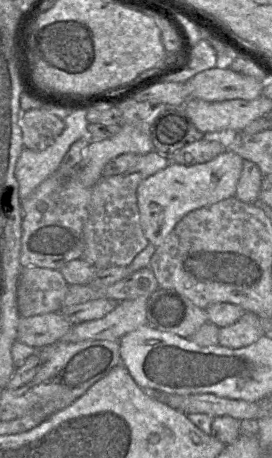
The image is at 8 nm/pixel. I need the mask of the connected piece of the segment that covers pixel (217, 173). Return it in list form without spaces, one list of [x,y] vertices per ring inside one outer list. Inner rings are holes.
[[[225,150],[206,163],[169,163],[164,169],[144,179],[137,188],[137,201],[141,226],[149,242],[156,247],[162,245],[189,212],[235,196],[243,162],[240,155]]]

